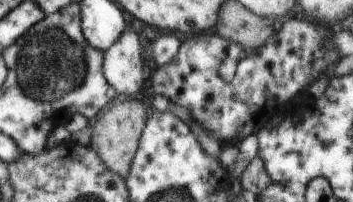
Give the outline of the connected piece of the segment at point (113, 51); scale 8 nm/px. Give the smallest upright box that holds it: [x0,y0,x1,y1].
[102,26,144,98]

